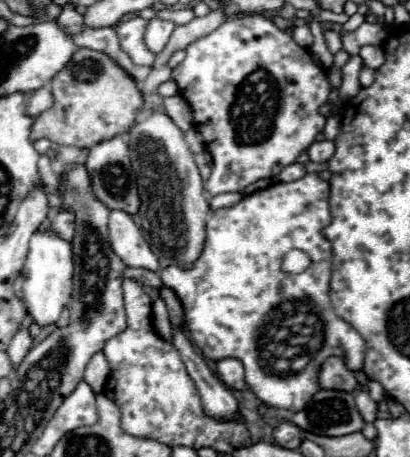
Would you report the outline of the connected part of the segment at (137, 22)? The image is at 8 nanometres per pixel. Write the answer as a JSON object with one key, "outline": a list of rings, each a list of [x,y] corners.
{"outline":[[[133,16],[131,20],[117,26],[117,36],[121,40],[121,48],[129,52],[129,58],[137,66],[151,66],[155,62],[155,54],[151,54],[143,42],[147,28],[147,20],[141,16]]]}

